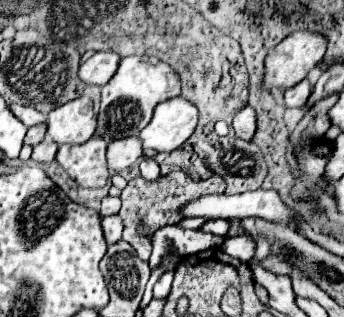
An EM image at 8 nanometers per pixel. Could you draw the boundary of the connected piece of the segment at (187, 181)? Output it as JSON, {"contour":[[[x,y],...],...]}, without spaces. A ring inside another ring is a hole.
{"contour":[[[174,170],[168,172],[166,176],[160,176],[152,182],[144,178],[134,178],[128,182],[128,186],[122,190],[122,208],[120,208],[120,218],[124,220],[124,236],[122,240],[130,242],[140,258],[150,258],[150,238],[138,234],[138,226],[144,226],[148,234],[152,234],[156,228],[166,226],[166,224],[176,224],[182,220],[180,216],[180,206],[186,204],[188,200],[194,200],[196,196],[204,194],[222,194],[224,192],[224,182],[218,176],[212,176],[208,180],[192,180],[184,170]]]}

